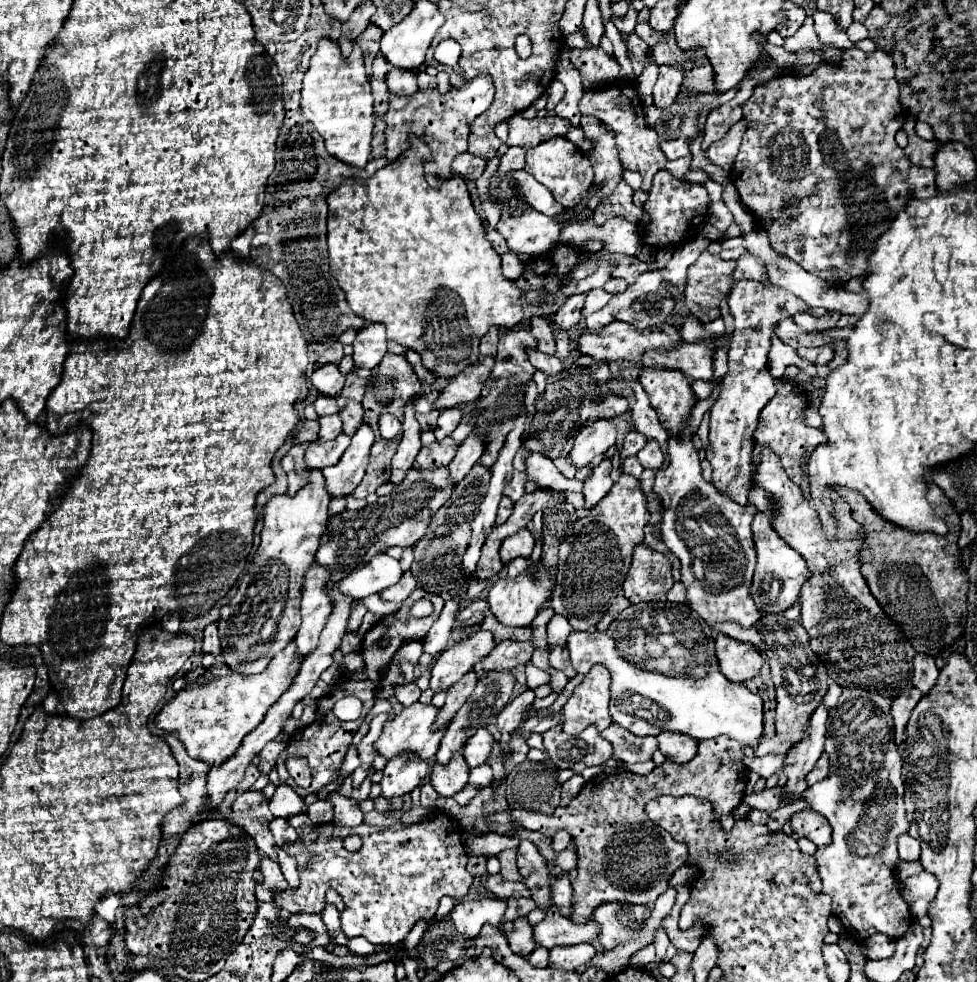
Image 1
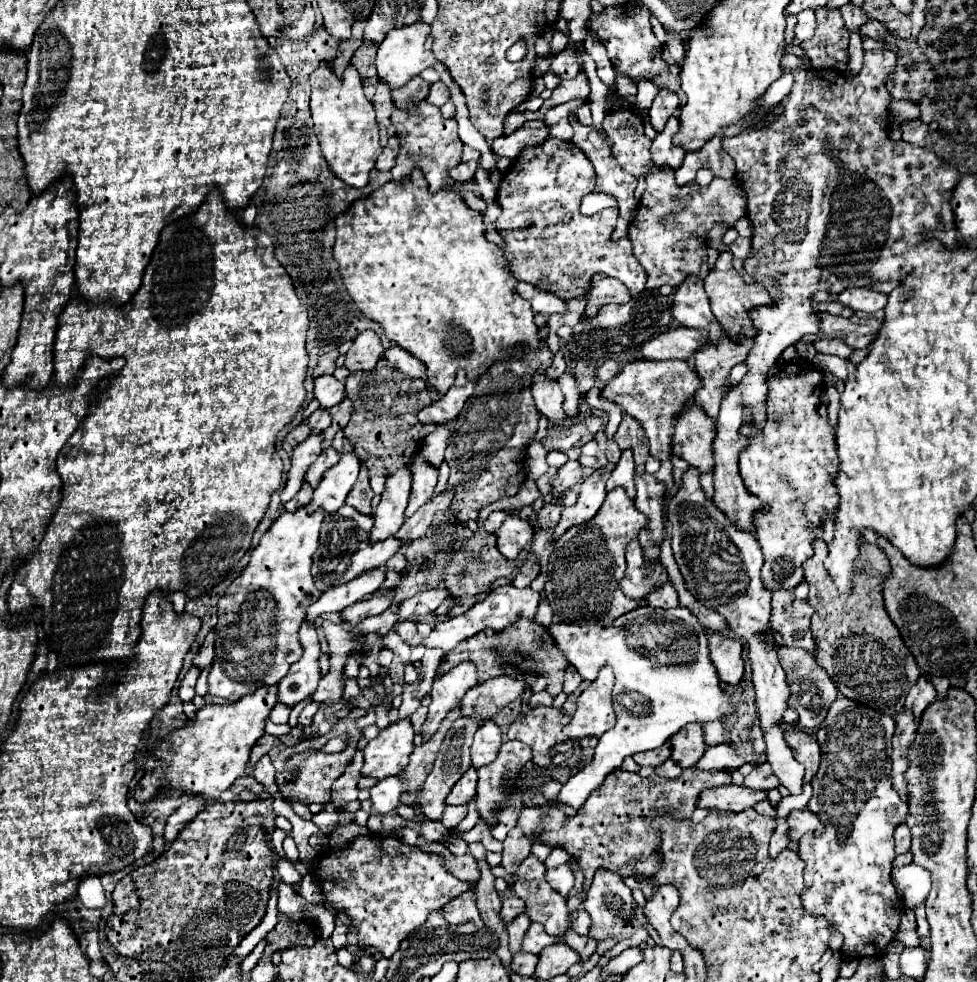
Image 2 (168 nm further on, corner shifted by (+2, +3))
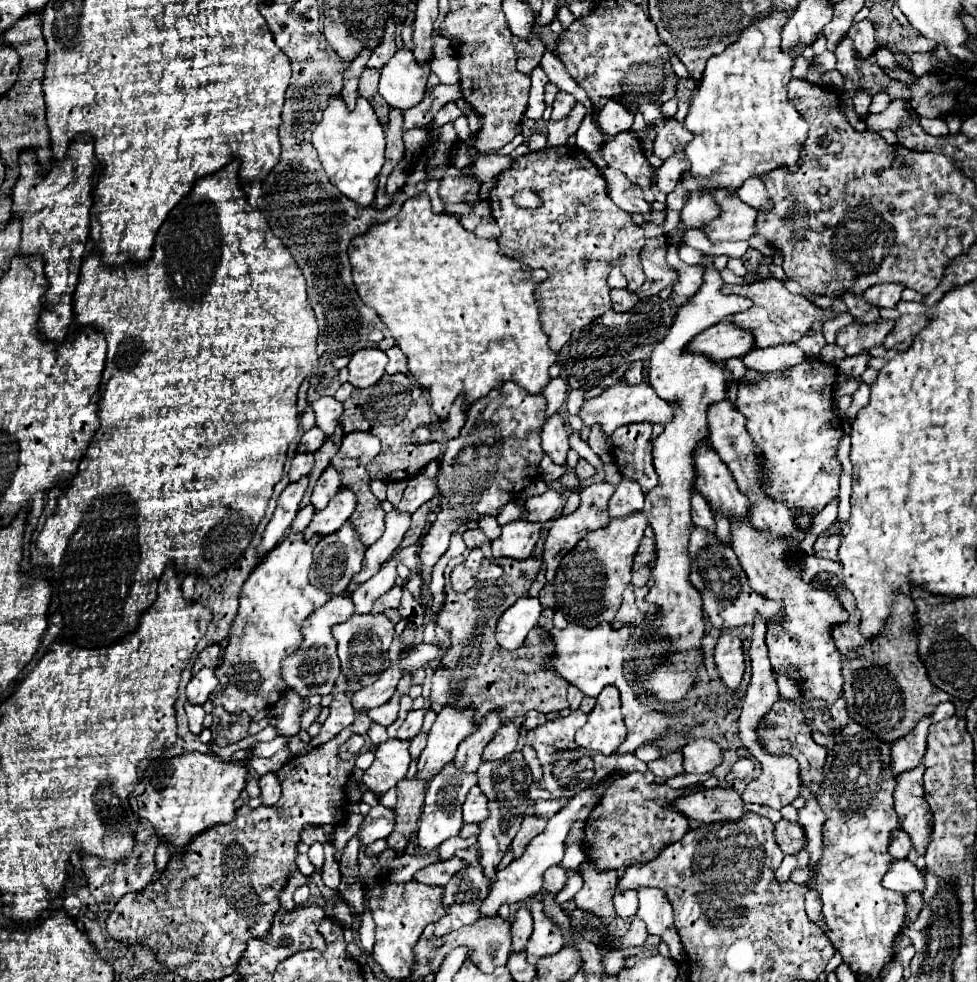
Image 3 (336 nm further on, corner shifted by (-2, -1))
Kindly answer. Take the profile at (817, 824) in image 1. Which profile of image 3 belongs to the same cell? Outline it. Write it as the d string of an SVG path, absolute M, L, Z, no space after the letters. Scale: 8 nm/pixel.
M780 820L774 824L774 834L776 834L776 844L784 854L796 854L804 848L804 830L788 820Z

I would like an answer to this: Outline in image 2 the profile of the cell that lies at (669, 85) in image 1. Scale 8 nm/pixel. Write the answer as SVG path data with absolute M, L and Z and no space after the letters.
M658 88L658 94L652 102L652 108L648 110L652 126L660 132L660 128L664 128L666 120L676 114L678 106L680 106L680 98L676 92L670 92L668 88Z

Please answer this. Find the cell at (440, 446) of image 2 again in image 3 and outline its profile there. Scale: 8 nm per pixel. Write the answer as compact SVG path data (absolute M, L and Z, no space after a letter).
M432 462L416 478L410 478L408 488L404 492L404 498L396 506L396 510L414 514L424 502L428 502L436 494L436 472L438 470L440 470L438 464Z

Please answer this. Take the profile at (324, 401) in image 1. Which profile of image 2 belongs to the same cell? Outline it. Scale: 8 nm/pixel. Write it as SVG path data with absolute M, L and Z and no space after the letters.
M318 408L312 412L312 416L306 418L306 424L310 424L312 432L322 432L330 426L332 422L332 416L330 416L330 410L328 408Z

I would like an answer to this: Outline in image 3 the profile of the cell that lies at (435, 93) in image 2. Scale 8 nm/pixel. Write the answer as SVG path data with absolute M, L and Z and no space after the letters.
M452 102L452 104L446 104L446 106L436 114L434 124L436 124L436 126L444 126L444 124L448 124L448 122L454 122L458 116L462 116L462 110Z

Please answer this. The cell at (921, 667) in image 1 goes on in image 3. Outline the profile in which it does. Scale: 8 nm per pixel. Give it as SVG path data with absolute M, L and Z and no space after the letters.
M924 718L920 720L918 728L908 734L908 738L896 742L896 746L892 746L892 774L894 778L898 778L904 772L914 770L924 754L926 754L926 736L928 736L928 728L932 724L932 718Z

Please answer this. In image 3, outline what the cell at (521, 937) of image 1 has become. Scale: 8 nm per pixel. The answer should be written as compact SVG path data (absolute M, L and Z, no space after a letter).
M524 906L516 912L514 920L512 920L512 948L516 952L526 948L526 942L532 934L532 914L530 910Z

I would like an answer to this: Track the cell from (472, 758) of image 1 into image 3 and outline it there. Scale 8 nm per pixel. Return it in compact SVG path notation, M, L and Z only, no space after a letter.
M508 722L502 724L496 732L496 736L490 740L490 744L484 748L482 760L502 760L506 758L510 752L514 752L518 742L518 728L516 724Z

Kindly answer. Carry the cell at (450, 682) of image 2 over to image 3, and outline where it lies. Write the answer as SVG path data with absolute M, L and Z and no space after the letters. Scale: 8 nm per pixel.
M442 708L428 732L428 744L418 758L416 778L430 782L448 762L454 760L458 744L474 732L470 714L472 708Z

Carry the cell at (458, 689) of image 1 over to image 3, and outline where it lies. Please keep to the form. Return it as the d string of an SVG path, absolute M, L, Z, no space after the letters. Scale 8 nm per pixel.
M416 778L400 780L396 786L398 802L392 806L396 814L396 823L393 832L386 839L388 847L397 854L404 852L412 834L418 828L418 818L424 806L424 792L426 784L418 784Z

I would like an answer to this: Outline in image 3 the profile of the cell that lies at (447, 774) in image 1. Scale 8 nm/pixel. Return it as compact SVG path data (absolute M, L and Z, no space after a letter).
M474 786L468 792L468 798L466 798L462 810L464 810L464 822L480 824L488 818L488 798L480 792L478 786Z

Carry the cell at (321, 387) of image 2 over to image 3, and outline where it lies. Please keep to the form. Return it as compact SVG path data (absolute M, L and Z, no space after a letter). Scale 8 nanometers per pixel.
M324 396L316 402L312 402L312 410L316 414L316 426L324 432L326 438L330 438L336 430L338 418L342 414L342 404L338 400L334 400L332 396Z

